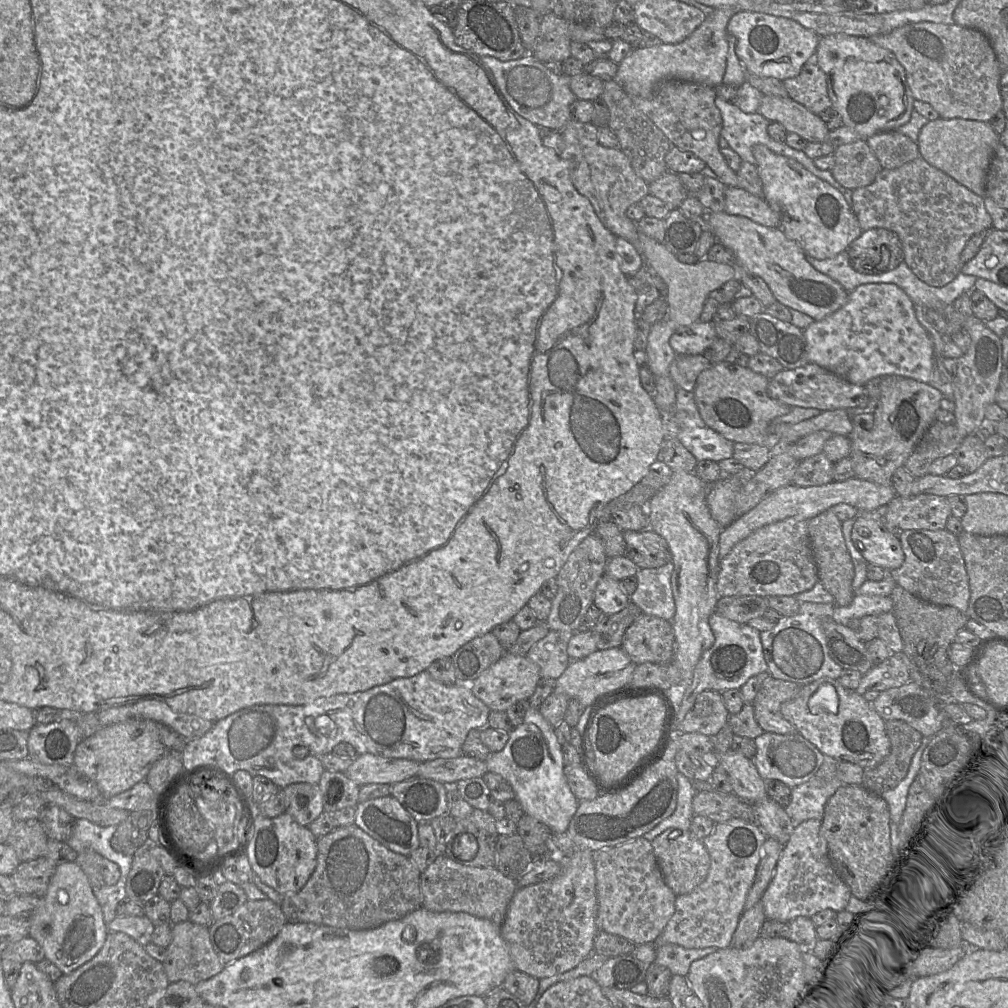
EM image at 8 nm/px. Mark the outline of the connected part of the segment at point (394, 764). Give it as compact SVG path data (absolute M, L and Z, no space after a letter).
M362 754L355 757L345 774L359 786L366 784L392 785L417 776L421 763L423 762Z

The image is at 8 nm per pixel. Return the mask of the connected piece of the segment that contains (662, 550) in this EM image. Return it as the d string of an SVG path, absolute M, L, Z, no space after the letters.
M652 529L623 531L626 543L625 556L639 569L659 568L671 561L671 552L666 540Z

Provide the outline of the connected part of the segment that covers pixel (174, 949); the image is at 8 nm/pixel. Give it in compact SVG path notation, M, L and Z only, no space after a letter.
M186 920L172 924L172 940L166 948L166 958L163 961L164 970L170 983L187 981L193 985L207 980L220 973L225 965L214 951L210 941L208 927Z

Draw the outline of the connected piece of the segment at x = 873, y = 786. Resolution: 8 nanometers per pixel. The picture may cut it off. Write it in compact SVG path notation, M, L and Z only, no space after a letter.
M901 720L886 721L885 728L891 744L890 754L878 766L863 769L862 786L879 796L894 789L907 776L923 738L920 732Z

